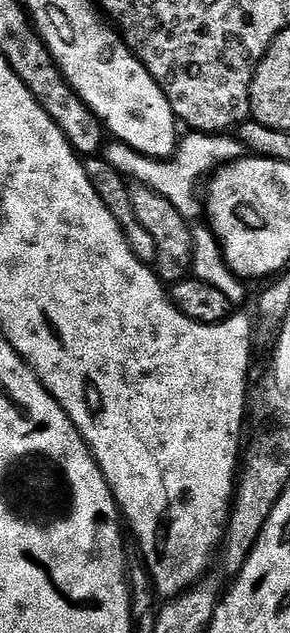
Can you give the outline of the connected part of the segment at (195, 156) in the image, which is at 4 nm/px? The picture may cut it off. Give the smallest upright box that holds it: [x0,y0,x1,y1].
[101,132,245,221]

